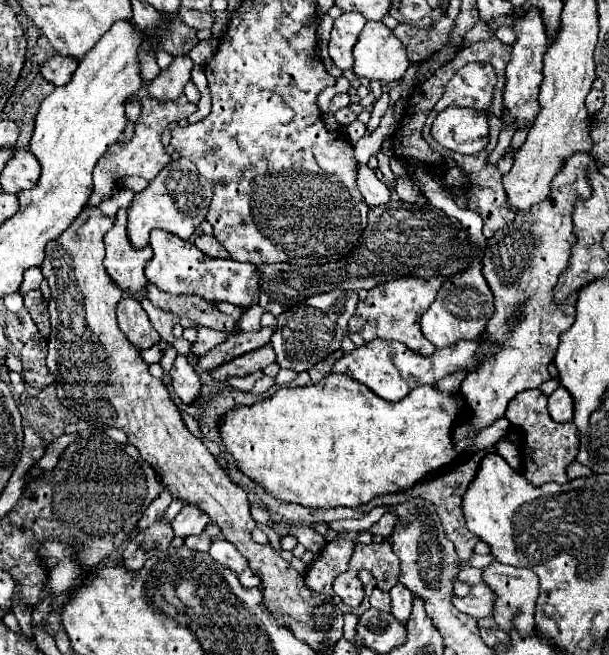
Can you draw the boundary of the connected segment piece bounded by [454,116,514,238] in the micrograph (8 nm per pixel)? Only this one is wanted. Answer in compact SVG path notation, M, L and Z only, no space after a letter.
M492 116L492 118L488 118L488 124L490 124L490 142L488 142L488 146L486 146L480 154L476 155L454 153L454 160L456 160L457 166L460 166L460 168L466 172L466 176L468 176L468 184L470 184L470 188L468 188L468 198L470 198L470 200L468 200L468 208L474 210L474 212L478 212L478 214L482 216L482 220L484 220L484 236L486 236L486 238L492 238L496 230L500 230L500 228L504 228L508 222L512 222L514 214L512 214L512 210L508 210L508 206L504 206L502 174L498 172L496 166L490 166L490 164L486 162L488 154L496 148L498 134L500 134L500 128L502 128L502 120L496 118L496 116Z

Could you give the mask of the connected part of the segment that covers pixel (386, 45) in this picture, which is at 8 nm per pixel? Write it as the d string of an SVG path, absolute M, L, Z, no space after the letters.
M366 22L354 46L354 74L358 78L394 82L410 66L402 42L382 22Z

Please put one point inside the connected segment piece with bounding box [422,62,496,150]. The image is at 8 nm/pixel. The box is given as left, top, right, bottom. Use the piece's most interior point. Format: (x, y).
(473, 85)

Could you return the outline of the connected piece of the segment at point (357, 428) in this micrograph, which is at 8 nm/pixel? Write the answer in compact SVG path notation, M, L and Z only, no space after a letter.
M330 374L328 378L320 380L318 384L310 384L310 386L304 386L304 388L298 388L298 386L296 388L280 388L276 394L272 394L270 398L266 398L262 402L256 402L252 406L236 406L224 418L220 418L218 428L220 428L220 438L222 438L224 446L228 448L232 458L236 460L238 470L244 476L248 476L252 482L256 482L260 488L264 488L270 496L274 496L278 500L284 500L284 502L310 506L310 508L334 508L334 506L352 506L352 508L356 508L364 502L370 502L372 498L376 498L380 494L410 488L412 484L420 482L428 472L436 472L436 470L448 466L468 446L472 446L474 444L474 434L472 434L472 438L466 438L464 442L458 442L458 444L452 442L452 426L458 422L462 410L464 410L464 404L460 402L458 394L448 396L448 394L438 392L434 386L416 386L400 402L388 402L388 400L376 396L372 390L368 390L368 386L364 386L362 382L356 382L354 378L348 378L344 374Z

